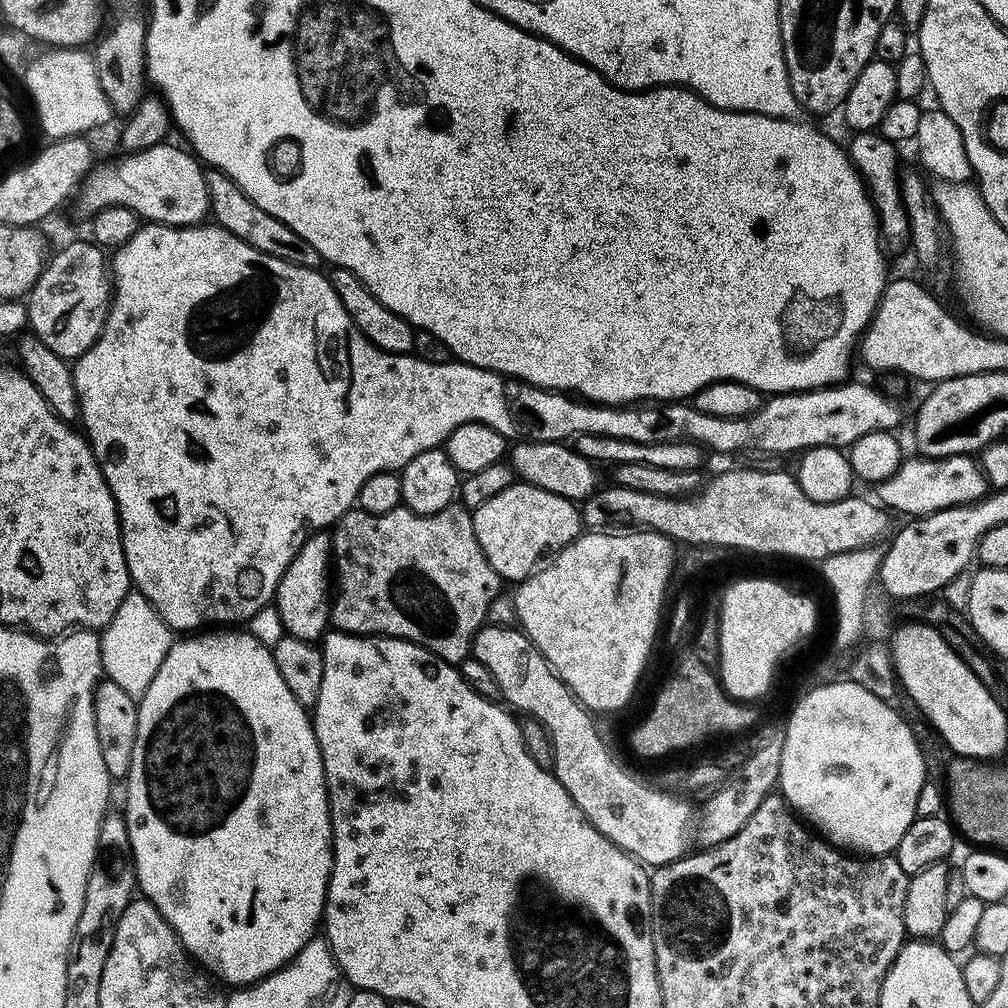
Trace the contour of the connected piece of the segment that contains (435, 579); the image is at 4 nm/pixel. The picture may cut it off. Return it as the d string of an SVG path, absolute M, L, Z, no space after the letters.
M403 506L390 510L386 514L366 514L362 509L353 507L347 512L345 516L341 516L336 521L334 527L331 529L330 535L332 538L332 564L334 565L334 591L330 596L330 624L337 632L349 632L351 636L393 636L396 640L408 640L411 644L421 644L428 652L433 652L434 655L440 657L441 660L445 660L447 664L454 664L457 666L463 665L464 659L469 659L472 651L472 638L476 635L476 632L484 627L487 621L487 611L490 610L491 600L502 592L502 581L499 574L490 566L490 562L486 562L486 554L482 554L482 546L478 546L478 538L474 534L474 522L472 521L472 512L467 507L449 506L444 508L438 514L414 514L409 508Z

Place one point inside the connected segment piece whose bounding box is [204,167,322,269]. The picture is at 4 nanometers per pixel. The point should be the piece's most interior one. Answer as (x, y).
(230, 208)

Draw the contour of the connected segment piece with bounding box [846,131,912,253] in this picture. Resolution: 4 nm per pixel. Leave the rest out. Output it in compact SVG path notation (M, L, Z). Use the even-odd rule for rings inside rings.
M879 131L858 132L851 138L853 140L846 144L846 151L868 186L868 194L872 198L872 205L876 208L876 217L880 220L880 234L885 249L889 253L907 249L912 231L908 225L908 215L900 193L902 167L900 168L900 156L896 153L899 152L897 145L881 136Z

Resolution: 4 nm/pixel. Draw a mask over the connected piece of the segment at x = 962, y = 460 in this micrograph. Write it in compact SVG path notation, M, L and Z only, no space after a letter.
M971 455L950 456L944 459L905 459L895 474L875 485L879 503L893 513L905 512L905 517L919 518L938 510L974 504L989 495L990 485L979 463Z

